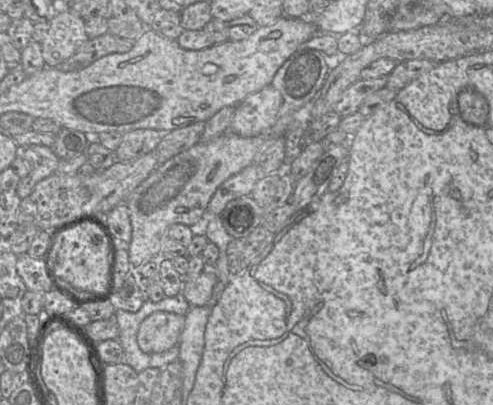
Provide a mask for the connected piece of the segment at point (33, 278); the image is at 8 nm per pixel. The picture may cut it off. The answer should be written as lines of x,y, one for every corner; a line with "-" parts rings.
28,253
17,256
16,269
27,290
42,293
57,291
48,258
35,258

